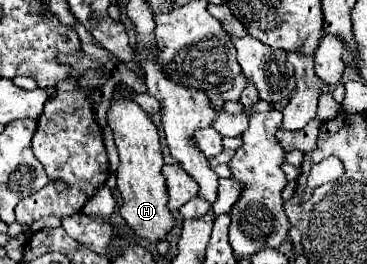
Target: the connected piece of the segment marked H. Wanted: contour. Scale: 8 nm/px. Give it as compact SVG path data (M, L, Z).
M128 98L112 100L110 112L108 112L108 124L114 130L116 148L120 154L120 166L116 170L118 190L122 194L120 216L124 218L126 226L142 240L150 244L160 242L174 228L176 220L168 210L168 192L166 192L166 182L162 176L164 162L162 162L158 130L154 122L150 120L150 116L136 102Z

